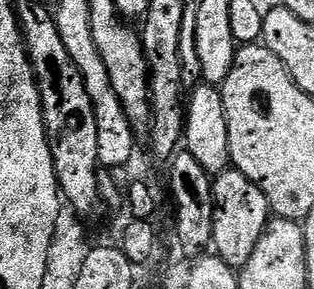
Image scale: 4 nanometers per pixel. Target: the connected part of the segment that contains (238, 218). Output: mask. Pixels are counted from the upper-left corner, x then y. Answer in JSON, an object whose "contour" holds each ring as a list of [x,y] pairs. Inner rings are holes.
{"contour":[[[233,167],[225,173],[217,174],[212,181],[214,187],[214,236],[213,252],[228,268],[240,271],[252,251],[256,251],[256,243],[260,243],[260,235],[264,235],[266,226],[272,220],[270,204],[256,183],[252,183],[244,174]]]}

